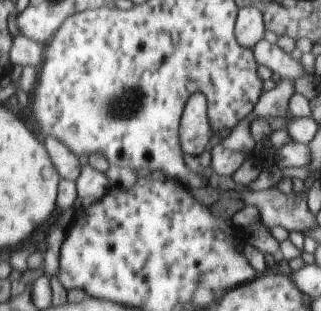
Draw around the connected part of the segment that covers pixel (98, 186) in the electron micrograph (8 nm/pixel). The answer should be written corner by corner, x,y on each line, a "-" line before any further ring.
88,164
84,165
82,173
77,179
78,199
74,209
78,210
98,203
111,188
109,183
104,172
100,172

